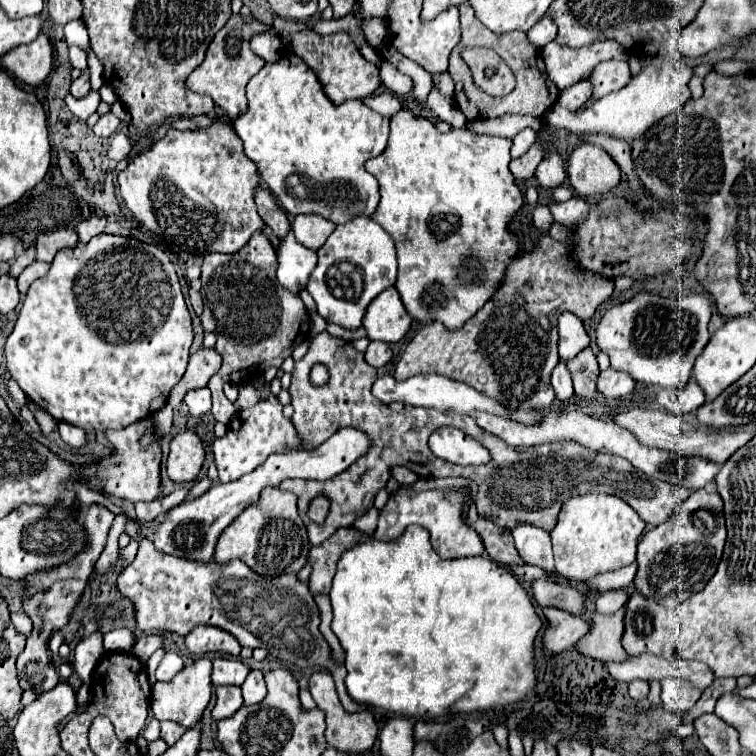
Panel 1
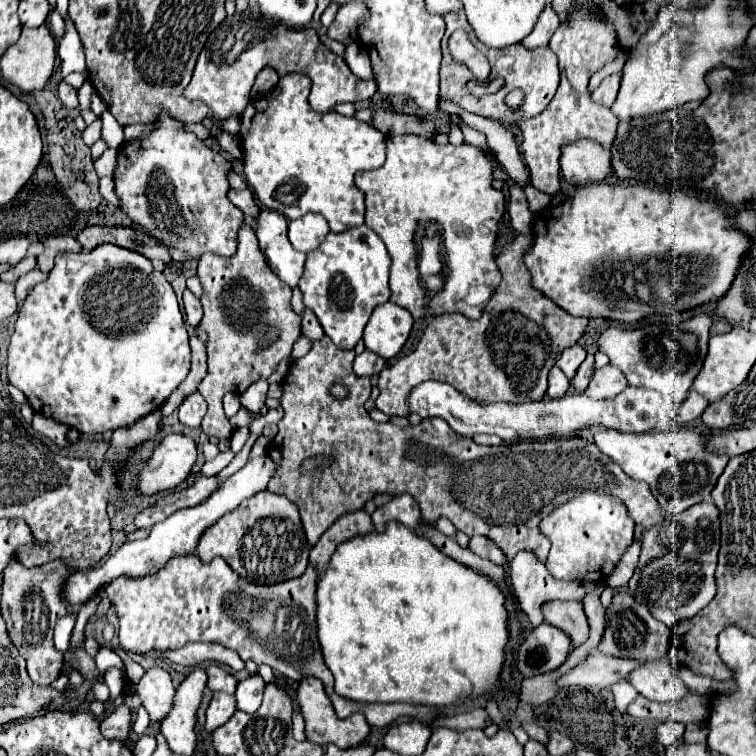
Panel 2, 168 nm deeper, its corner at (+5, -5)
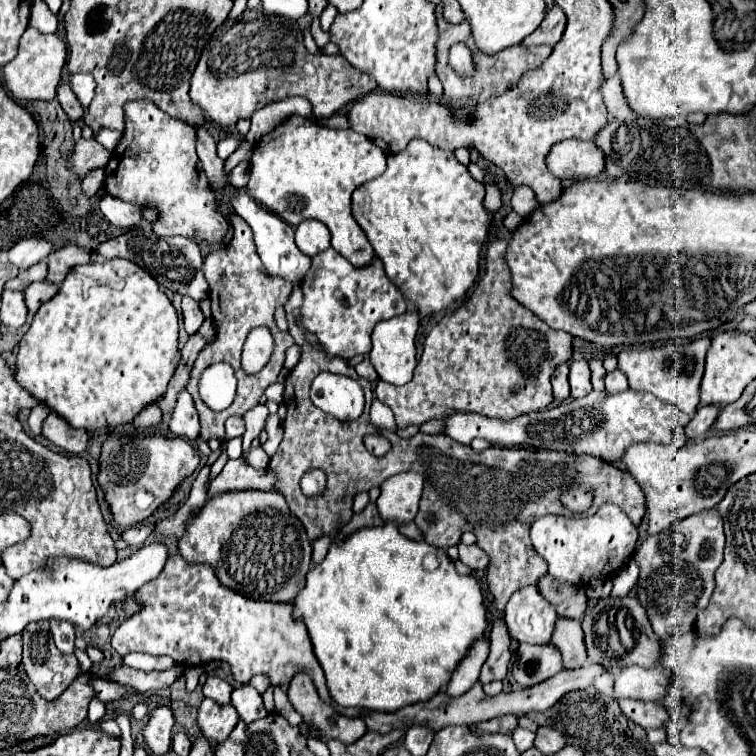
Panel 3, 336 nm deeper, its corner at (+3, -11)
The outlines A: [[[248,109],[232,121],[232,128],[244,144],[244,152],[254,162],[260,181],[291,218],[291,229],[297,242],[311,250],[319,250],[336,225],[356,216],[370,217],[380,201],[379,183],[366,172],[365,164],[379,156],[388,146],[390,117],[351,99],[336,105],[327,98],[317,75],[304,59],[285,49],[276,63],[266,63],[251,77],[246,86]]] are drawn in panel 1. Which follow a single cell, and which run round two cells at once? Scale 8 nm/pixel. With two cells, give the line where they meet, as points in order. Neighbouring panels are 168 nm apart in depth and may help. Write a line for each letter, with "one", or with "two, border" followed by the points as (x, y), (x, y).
A: two, border (291, 218), (301, 213), (318, 213), (330, 219), (335, 225)

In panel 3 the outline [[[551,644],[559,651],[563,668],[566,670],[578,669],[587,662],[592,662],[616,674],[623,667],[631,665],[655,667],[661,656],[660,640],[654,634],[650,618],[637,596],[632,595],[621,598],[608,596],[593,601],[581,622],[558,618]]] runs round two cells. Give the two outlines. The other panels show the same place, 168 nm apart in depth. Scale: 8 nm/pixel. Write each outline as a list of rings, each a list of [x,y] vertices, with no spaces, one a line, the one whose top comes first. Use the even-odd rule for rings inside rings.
[[[625,595],[615,598],[595,600],[587,608],[581,621],[587,662],[602,665],[608,672],[616,674],[623,667],[637,665],[651,668],[659,664],[661,650],[660,640],[654,634],[650,618],[637,596]]]
[[[558,618],[551,644],[559,651],[564,669],[578,669],[587,664],[587,651],[580,621]]]

